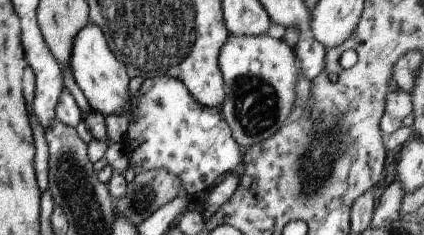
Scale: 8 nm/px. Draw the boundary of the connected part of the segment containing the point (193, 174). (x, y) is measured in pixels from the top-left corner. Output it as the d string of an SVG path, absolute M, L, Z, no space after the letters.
M166 75L144 79L140 90L133 98L134 109L129 118L128 130L125 133L123 149L128 156L129 165L134 172L164 168L178 175L183 183L183 192L191 197L197 197L222 177L235 175L242 177L244 173L244 154L239 149L239 143L232 137L230 127L221 111L198 103L190 95L190 91L180 79Z

